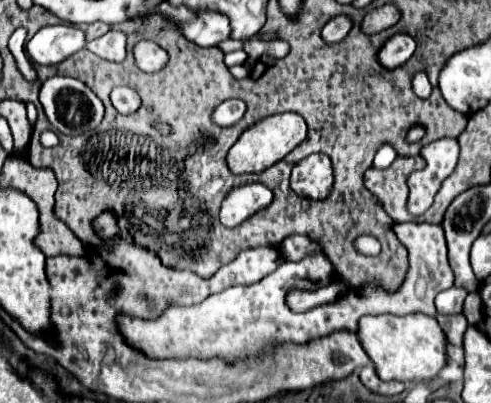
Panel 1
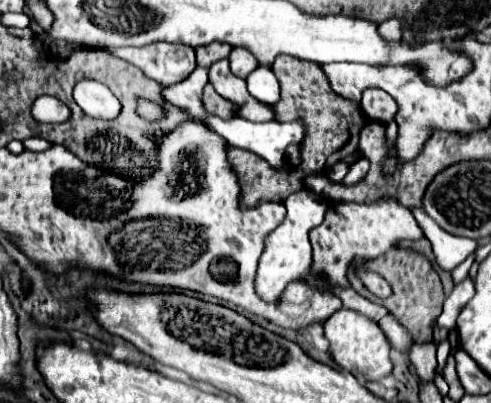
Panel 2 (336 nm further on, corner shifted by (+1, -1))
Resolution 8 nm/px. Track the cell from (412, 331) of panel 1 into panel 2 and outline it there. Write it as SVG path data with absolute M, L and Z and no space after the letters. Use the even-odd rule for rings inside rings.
M340 308L324 322L324 336L330 342L330 354L332 360L348 370L352 376L362 380L380 380L390 374L392 362L390 362L390 344L382 332L382 328L366 318L360 312Z

